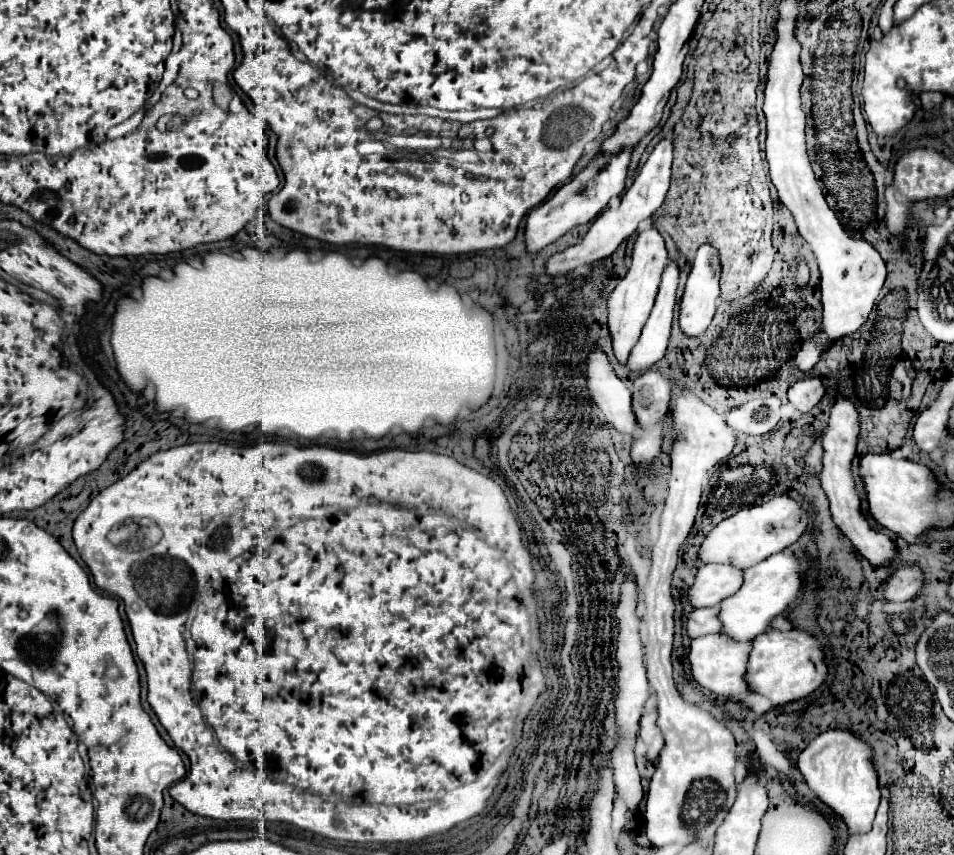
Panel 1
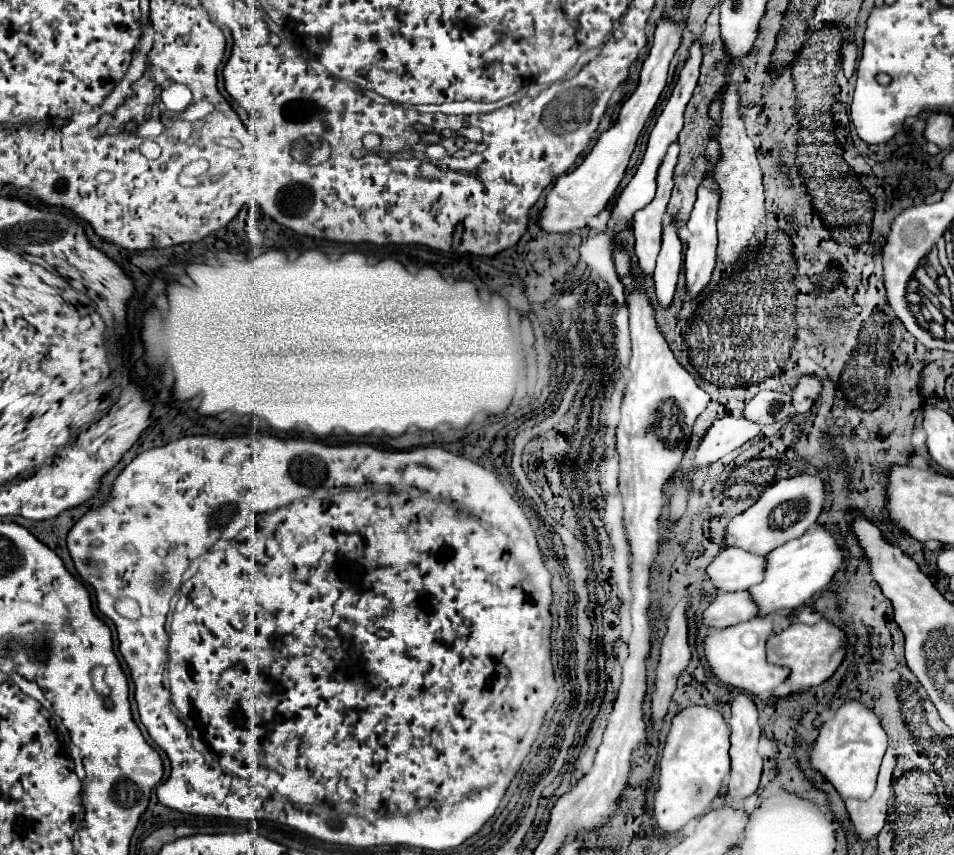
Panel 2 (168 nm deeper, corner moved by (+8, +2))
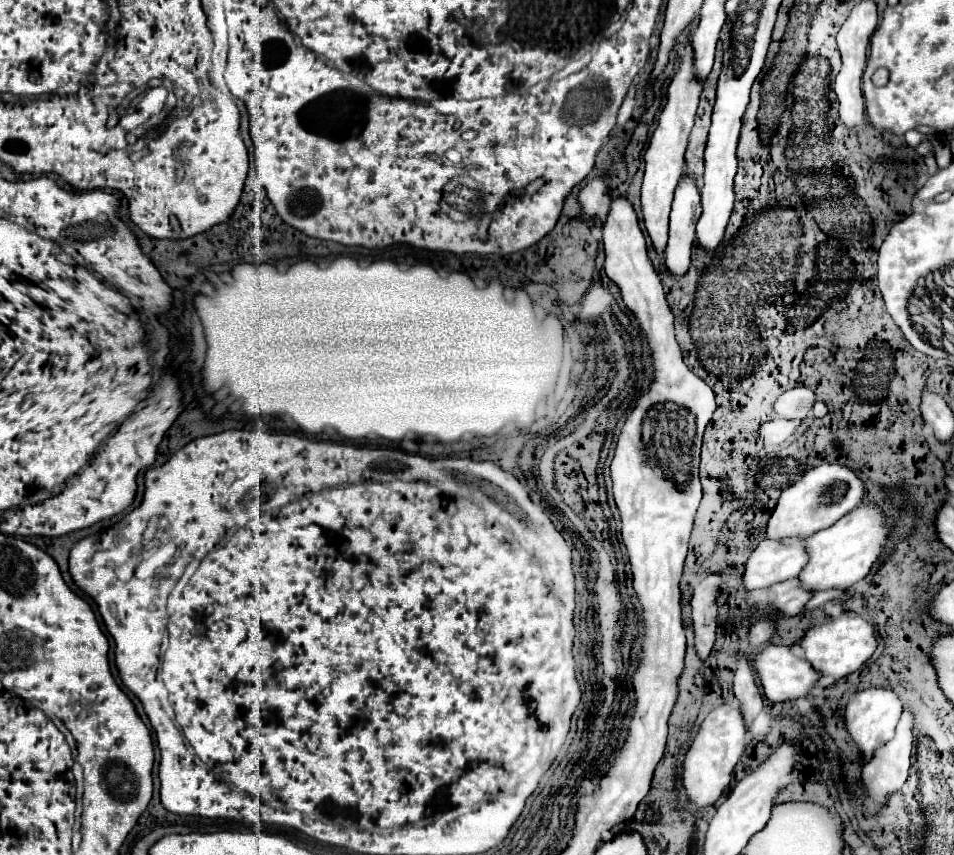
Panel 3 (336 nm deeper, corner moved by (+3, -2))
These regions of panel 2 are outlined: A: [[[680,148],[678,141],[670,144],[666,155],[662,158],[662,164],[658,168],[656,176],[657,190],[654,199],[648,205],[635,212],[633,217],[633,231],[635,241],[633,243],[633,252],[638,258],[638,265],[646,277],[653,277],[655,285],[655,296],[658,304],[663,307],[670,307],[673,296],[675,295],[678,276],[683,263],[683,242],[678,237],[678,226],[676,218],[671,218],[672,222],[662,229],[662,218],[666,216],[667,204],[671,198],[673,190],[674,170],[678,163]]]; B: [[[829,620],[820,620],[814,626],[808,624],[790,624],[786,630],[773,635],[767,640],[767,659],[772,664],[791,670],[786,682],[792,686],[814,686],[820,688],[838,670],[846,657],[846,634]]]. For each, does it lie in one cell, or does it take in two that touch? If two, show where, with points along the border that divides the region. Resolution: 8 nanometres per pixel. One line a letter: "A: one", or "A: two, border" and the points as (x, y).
A: two, border (663, 230), (660, 236), (660, 248), (655, 259), (653, 276)
B: one

